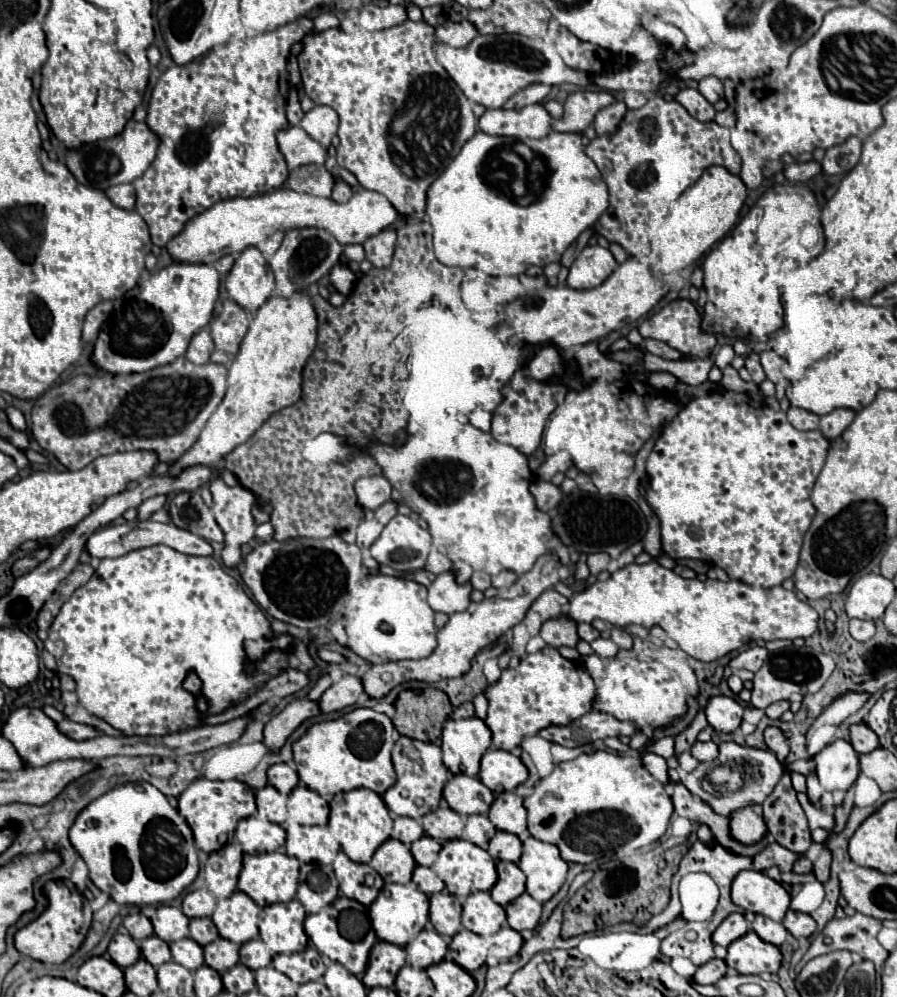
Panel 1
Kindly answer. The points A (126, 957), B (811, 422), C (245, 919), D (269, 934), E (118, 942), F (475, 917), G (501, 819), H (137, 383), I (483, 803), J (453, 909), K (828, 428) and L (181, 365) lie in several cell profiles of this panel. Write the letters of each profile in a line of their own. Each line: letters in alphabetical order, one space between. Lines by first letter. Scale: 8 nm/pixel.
A E
B
C
D
F
G
H L
I
J
K

